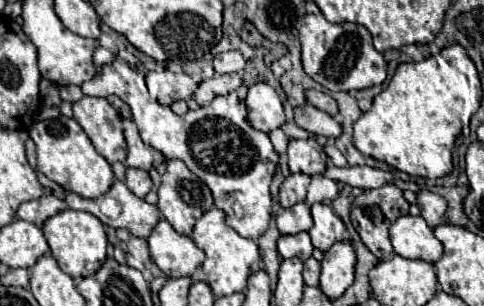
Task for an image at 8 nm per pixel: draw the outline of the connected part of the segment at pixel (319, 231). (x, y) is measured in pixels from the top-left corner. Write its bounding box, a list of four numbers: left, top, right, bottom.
[309,203,345,251]

